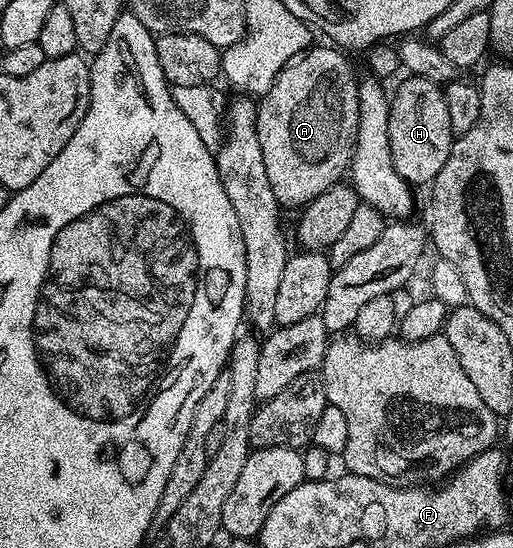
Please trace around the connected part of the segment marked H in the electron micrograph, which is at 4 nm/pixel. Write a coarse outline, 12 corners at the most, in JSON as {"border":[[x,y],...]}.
{"border":[[443,87],[393,91],[389,147],[412,185],[434,183],[453,142]]}

